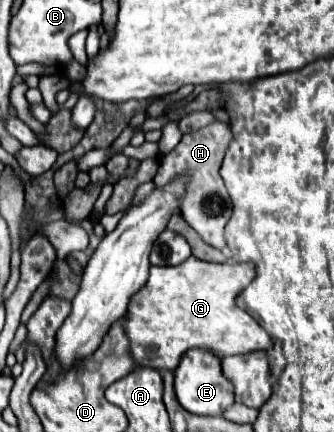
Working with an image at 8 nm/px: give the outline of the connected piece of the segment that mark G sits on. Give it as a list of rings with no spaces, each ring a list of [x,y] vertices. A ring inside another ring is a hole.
[[[194,256],[178,266],[152,266],[148,282],[132,296],[124,322],[136,364],[174,370],[190,348],[210,348],[220,358],[270,350],[270,334],[248,312],[236,306],[236,298],[254,276],[252,262],[214,264]]]

